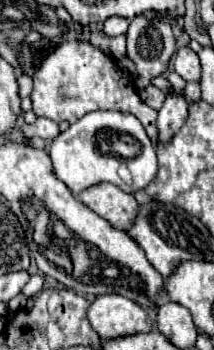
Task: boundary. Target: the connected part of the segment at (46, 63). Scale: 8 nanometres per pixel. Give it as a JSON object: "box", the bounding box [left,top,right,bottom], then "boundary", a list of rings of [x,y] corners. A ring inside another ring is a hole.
{"box":[31,42,157,140],"boundary":[[[65,42],[43,56],[37,72],[33,74],[31,102],[37,116],[47,116],[55,122],[67,120],[69,124],[77,122],[81,116],[93,110],[127,112],[137,116],[151,140],[157,138],[157,128],[153,124],[157,120],[157,112],[139,98],[133,86],[133,78],[101,50],[95,50],[83,42]]]}

